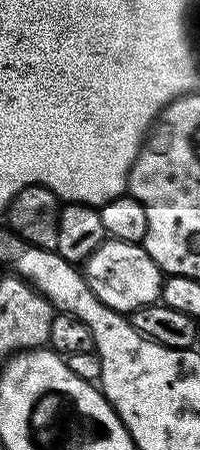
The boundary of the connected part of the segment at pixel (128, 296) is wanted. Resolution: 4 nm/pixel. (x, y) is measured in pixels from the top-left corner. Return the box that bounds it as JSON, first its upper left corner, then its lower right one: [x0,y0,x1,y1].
[83,240,163,316]

